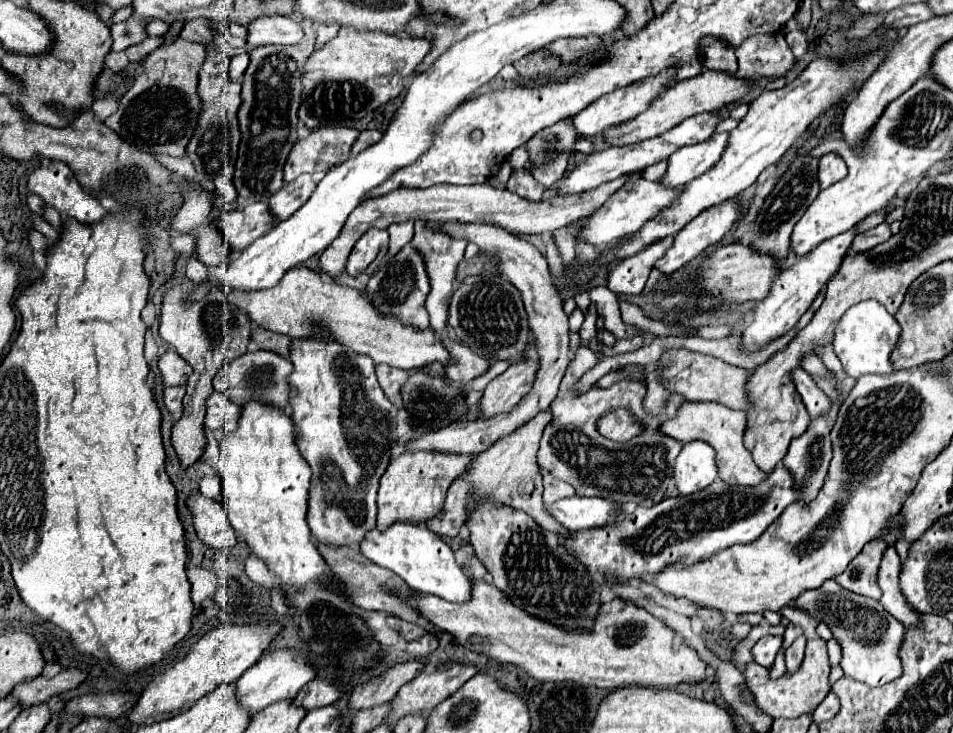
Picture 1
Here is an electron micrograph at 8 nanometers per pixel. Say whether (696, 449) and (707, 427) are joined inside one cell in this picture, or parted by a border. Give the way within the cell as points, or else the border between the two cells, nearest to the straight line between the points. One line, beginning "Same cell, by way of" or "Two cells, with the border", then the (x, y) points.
Two cells, with the border (683, 444), (691, 442), (691, 440), (704, 440), (705, 442), (707, 442), (707, 444), (710, 444), (716, 450), (718, 477)

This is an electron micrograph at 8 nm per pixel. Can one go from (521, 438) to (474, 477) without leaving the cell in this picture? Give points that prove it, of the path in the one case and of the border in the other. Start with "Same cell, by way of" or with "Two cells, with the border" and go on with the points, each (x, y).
Same cell, by way of (506, 454)

